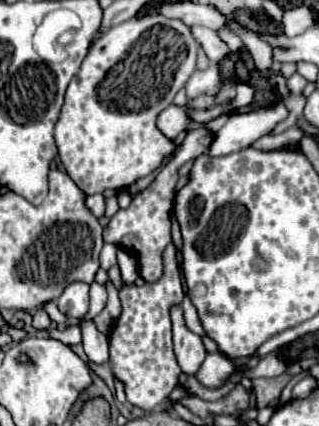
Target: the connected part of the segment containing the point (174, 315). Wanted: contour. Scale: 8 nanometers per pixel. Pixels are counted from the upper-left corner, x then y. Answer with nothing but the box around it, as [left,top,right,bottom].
[171,304,207,374]

